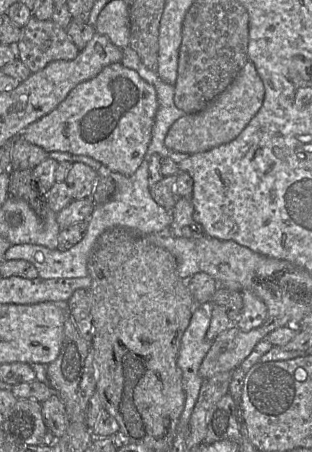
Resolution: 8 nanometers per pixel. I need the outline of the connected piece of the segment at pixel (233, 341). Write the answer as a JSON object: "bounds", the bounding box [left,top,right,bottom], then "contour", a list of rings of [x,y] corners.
{"bounds":[199,322,268,379],"contour":[[[268,322],[248,332],[235,325],[229,326],[213,342],[204,357],[199,375],[208,379],[222,372],[235,370],[248,357],[254,347],[268,335]]]}

